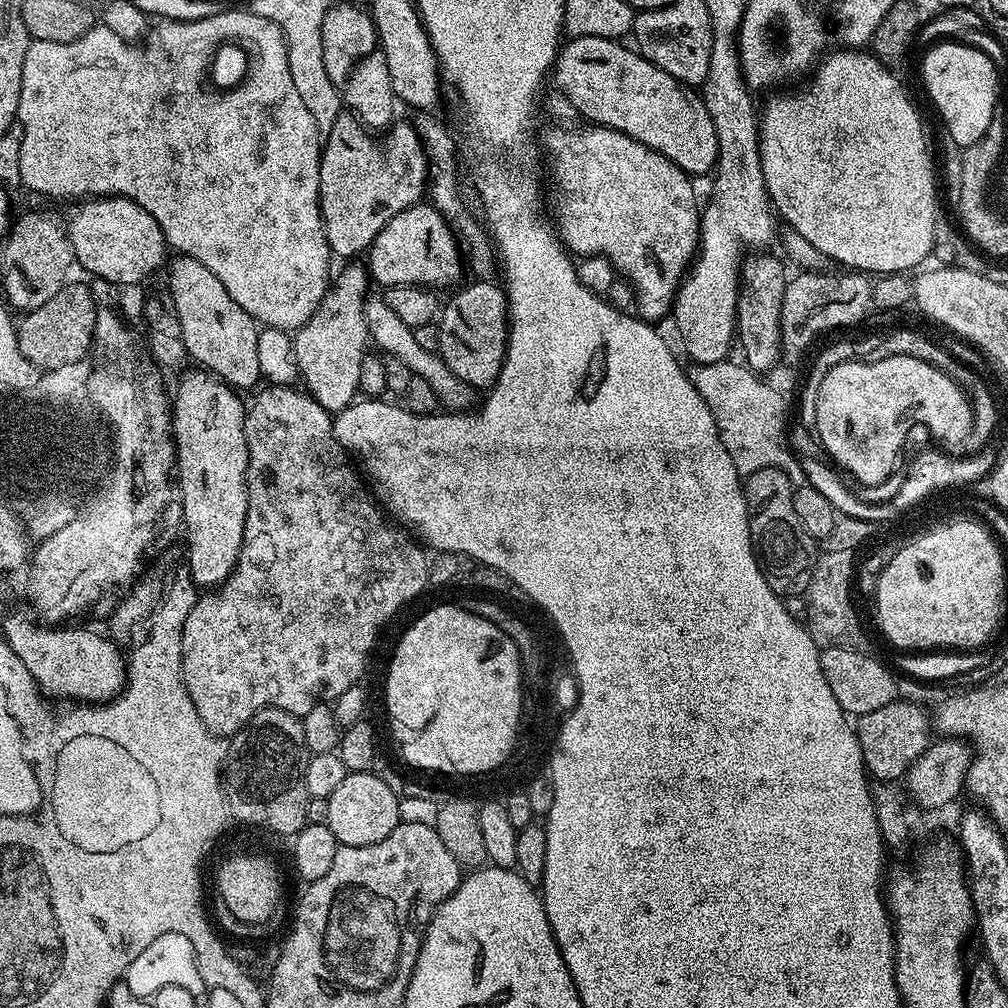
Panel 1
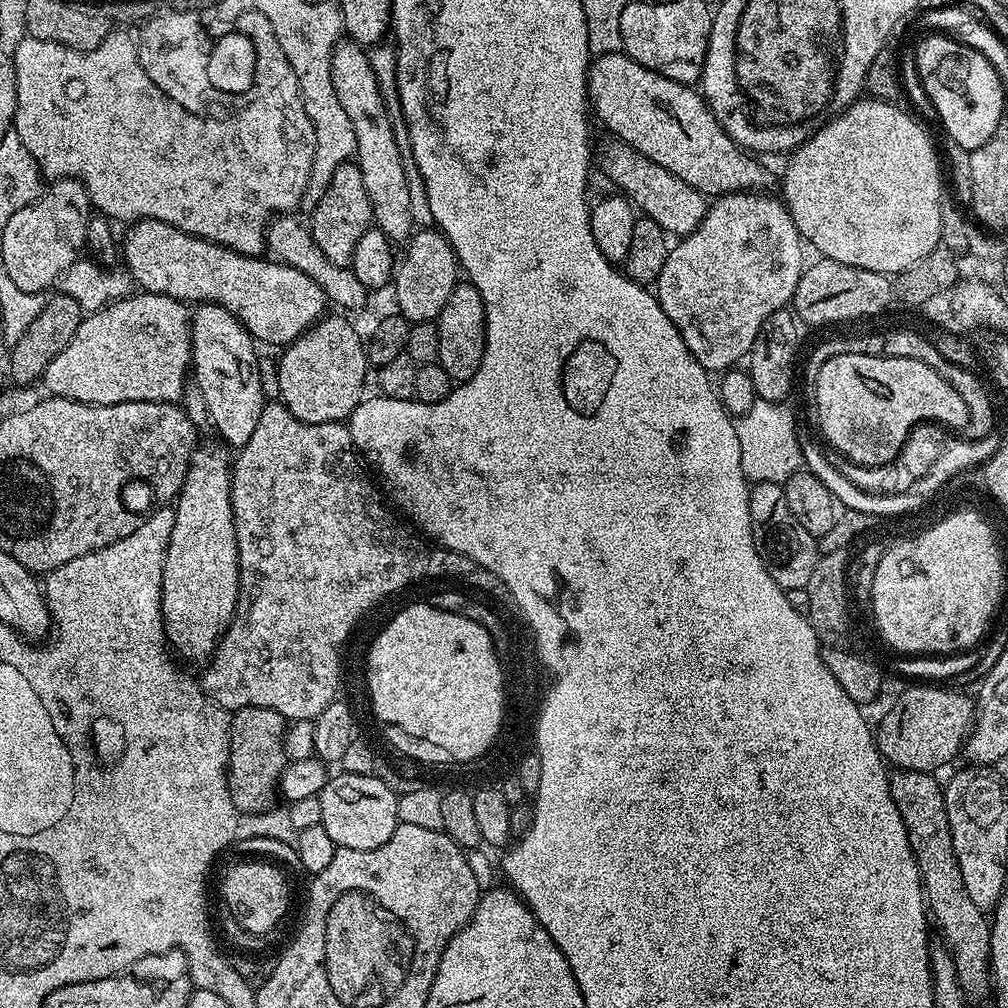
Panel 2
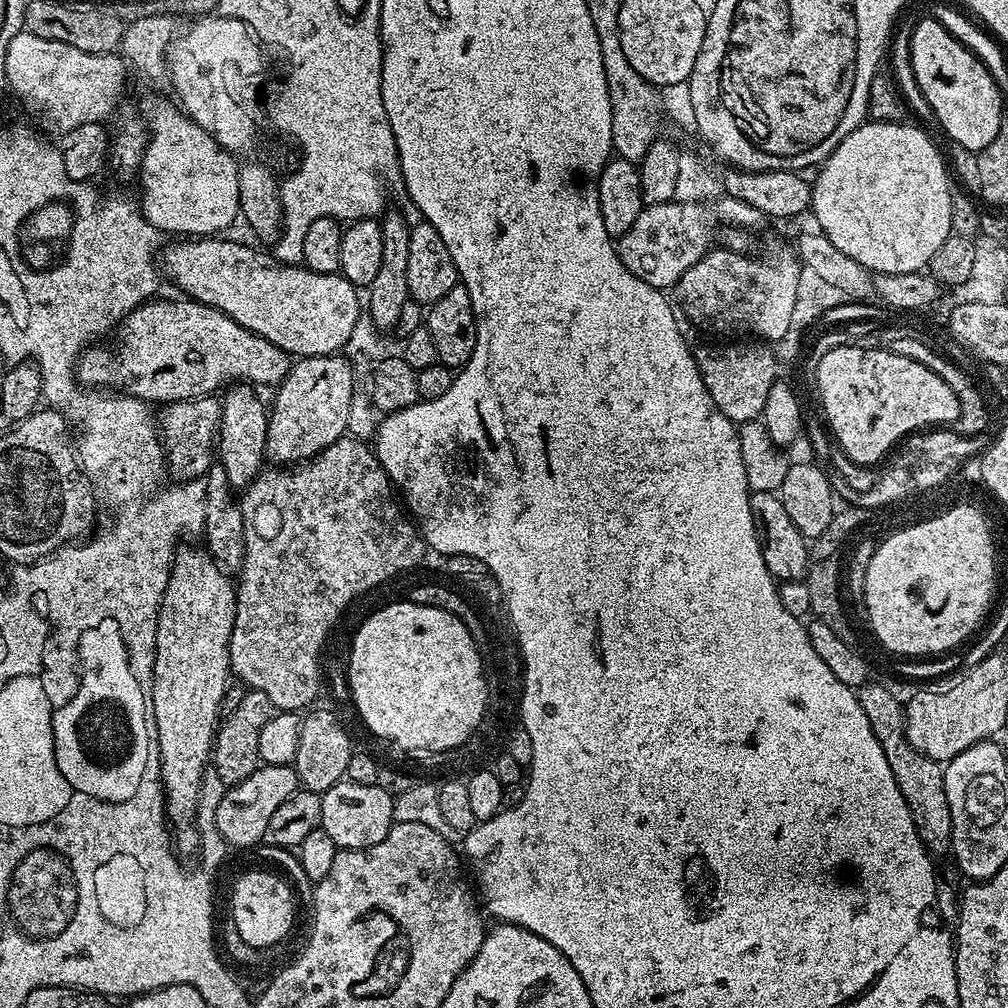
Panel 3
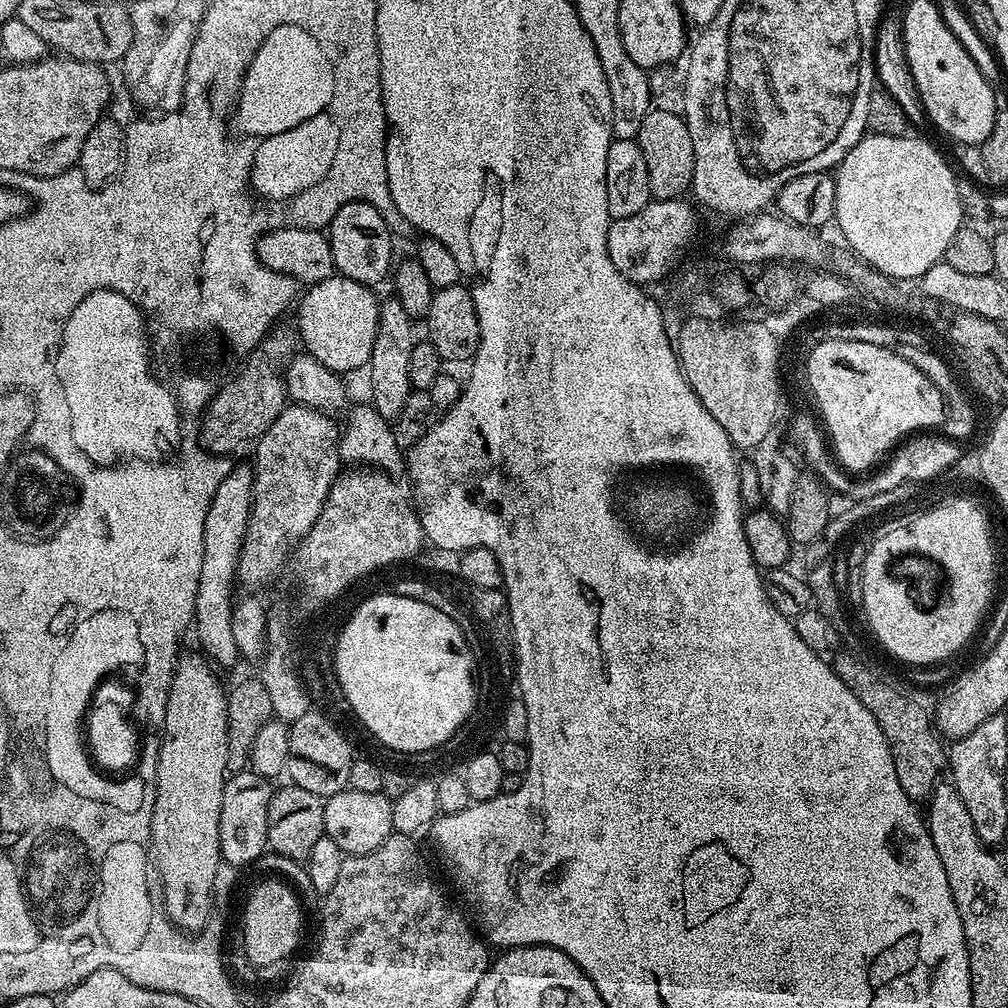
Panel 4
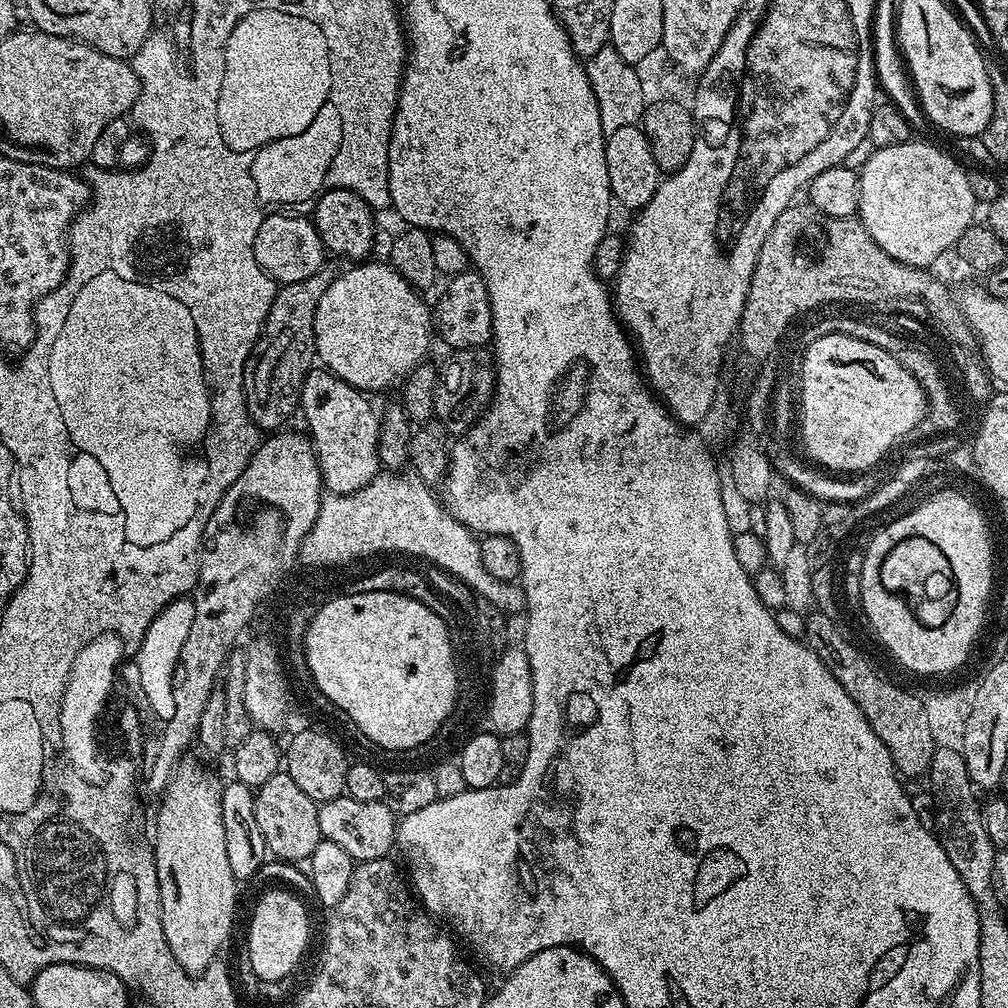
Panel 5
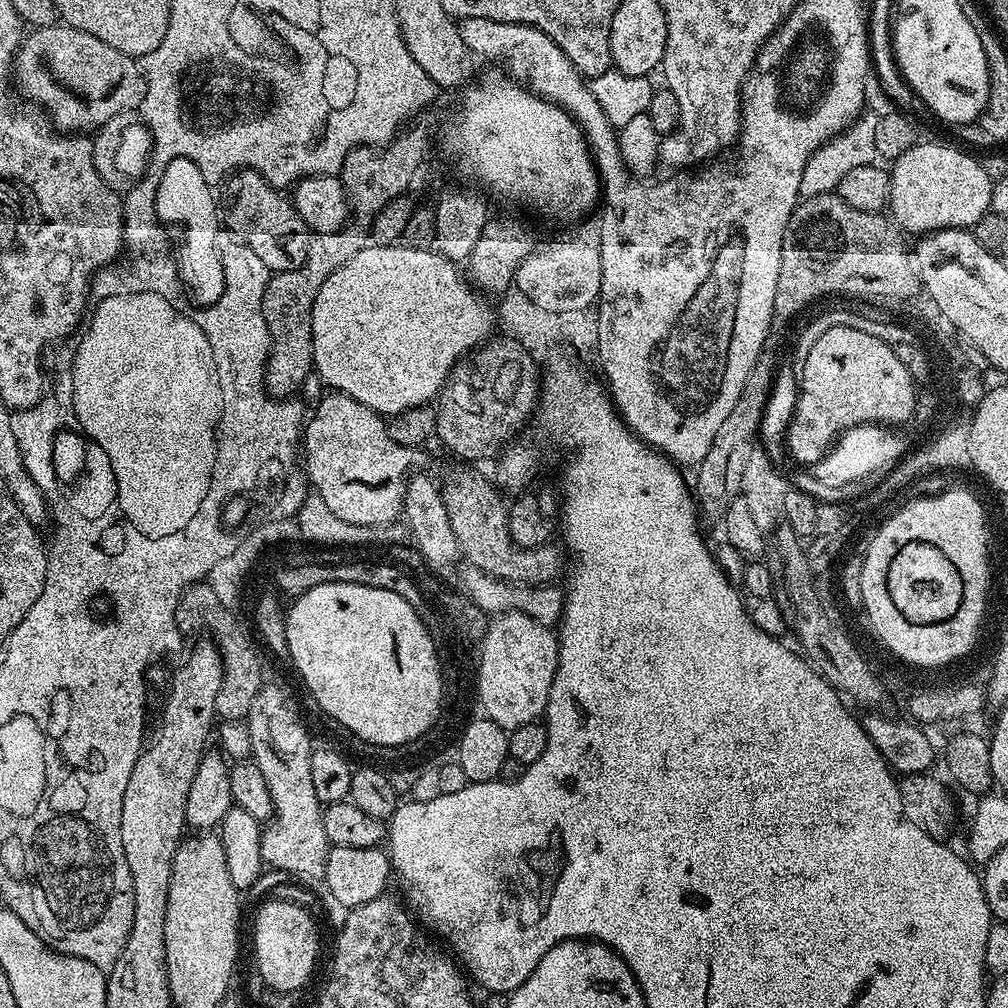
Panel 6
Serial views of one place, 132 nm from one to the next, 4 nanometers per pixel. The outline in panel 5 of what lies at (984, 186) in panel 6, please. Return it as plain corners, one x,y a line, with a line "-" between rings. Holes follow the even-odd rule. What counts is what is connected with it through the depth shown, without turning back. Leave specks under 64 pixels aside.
916,143
875,149
859,169
858,219
890,258
906,266
928,268
947,248
955,249
958,238
977,219
978,205
966,168
942,149

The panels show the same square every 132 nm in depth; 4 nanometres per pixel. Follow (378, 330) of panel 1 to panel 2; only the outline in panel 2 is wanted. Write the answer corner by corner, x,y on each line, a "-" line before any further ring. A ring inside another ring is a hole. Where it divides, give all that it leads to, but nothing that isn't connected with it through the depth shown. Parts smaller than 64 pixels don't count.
280,214
269,223
264,233
264,242
271,259
288,264
294,270
302,270
306,278
314,278
314,282
318,282
318,286
324,291
325,301
332,303
333,300
340,307
337,309
355,310
362,307
367,302
369,289
364,288
362,282
358,282
351,267
334,266
334,262
330,262
330,258
326,258
322,250
318,250
318,244
314,242
309,225
305,221
303,224
298,217
296,214

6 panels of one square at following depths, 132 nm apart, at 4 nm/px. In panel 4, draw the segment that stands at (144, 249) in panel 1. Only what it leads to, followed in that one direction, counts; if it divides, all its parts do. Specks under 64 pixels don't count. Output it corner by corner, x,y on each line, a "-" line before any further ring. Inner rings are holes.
333,274
322,282
311,285
308,292
299,297
300,328
298,336
306,347
307,355
318,358
322,366
345,374
368,363
374,338
378,330
380,300
367,284
359,284
350,278

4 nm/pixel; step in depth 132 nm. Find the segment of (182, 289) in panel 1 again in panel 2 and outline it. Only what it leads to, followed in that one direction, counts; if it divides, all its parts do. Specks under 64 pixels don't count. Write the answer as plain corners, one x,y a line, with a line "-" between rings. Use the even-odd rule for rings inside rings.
201,303
200,308
191,313
192,318
192,367
191,371
194,373
194,387
198,390
202,390
202,398
206,402
208,407
208,418
211,427
216,427
216,432
225,440
223,443
227,445
229,449
239,450
242,446
246,446
246,442
250,442
250,434
254,434
254,426
258,426
258,418
262,414
264,405
266,403
266,397
264,397
264,384
260,381
260,360
256,357
256,348
258,349
257,341
252,339
250,333
244,329
242,322
238,322
238,318
234,318
234,314
230,314
230,310
226,310
220,304
205,304

